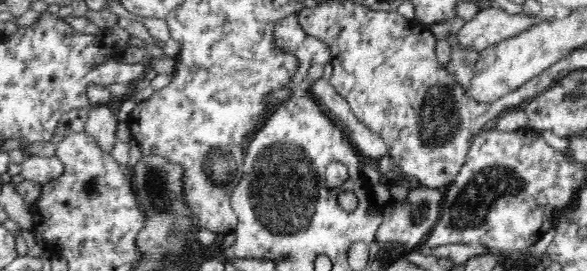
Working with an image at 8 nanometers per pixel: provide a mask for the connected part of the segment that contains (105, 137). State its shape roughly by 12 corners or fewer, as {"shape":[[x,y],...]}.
{"shape":[[104,104],[88,110],[85,132],[111,152],[116,142],[117,112]]}

